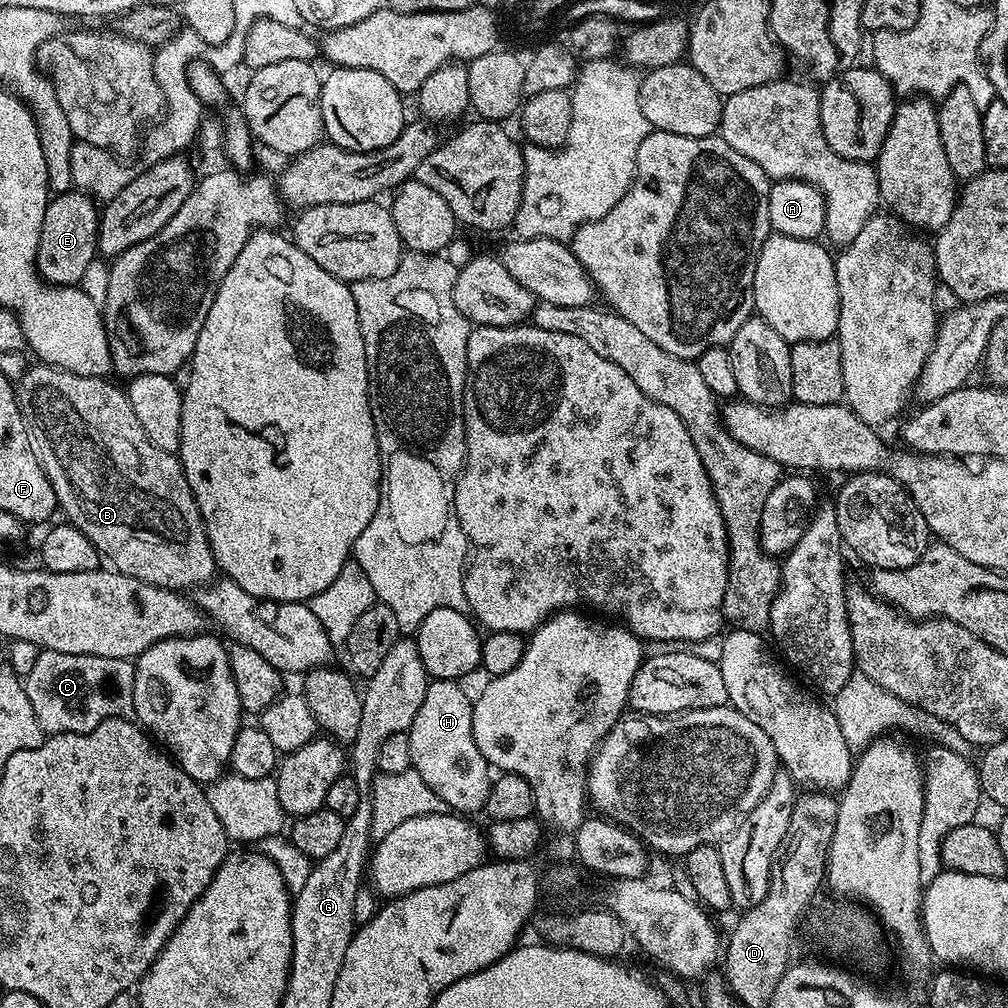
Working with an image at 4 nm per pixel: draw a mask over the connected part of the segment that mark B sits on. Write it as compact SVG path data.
M36 362L25 367L20 380L15 381L16 401L20 407L22 418L28 427L31 447L35 448L37 456L40 457L40 465L44 467L44 472L48 476L50 486L56 495L56 502L61 513L65 512L67 523L73 524L94 546L100 551L101 557L115 571L126 574L130 578L138 578L138 582L150 582L159 588L170 588L173 590L195 590L211 581L217 575L218 569L216 559L210 550L210 542L206 534L204 519L200 513L198 502L194 498L194 490L190 490L190 482L186 482L184 468L180 465L179 455L159 449L146 436L146 431L138 422L138 417L134 414L134 408L128 401L127 391L123 387L111 384L111 379L102 376L83 376L67 372L61 368L55 368L52 364Z

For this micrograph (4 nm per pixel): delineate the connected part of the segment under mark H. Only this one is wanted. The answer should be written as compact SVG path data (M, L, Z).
M432 680L428 683L422 706L415 714L414 722L408 730L412 768L424 780L431 795L445 803L447 809L460 814L473 814L484 809L486 798L490 794L493 777L488 776L489 757L484 756L473 738L473 701L471 695L462 688L459 681Z

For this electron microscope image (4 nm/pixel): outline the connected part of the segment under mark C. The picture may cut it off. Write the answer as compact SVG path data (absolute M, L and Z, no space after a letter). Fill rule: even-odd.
M41 651L34 668L23 677L26 698L30 698L30 706L34 706L34 718L38 718L38 726L42 726L45 734L57 732L89 732L104 720L115 716L135 717L134 710L134 670L132 660L122 658L102 658L86 654L58 654Z

